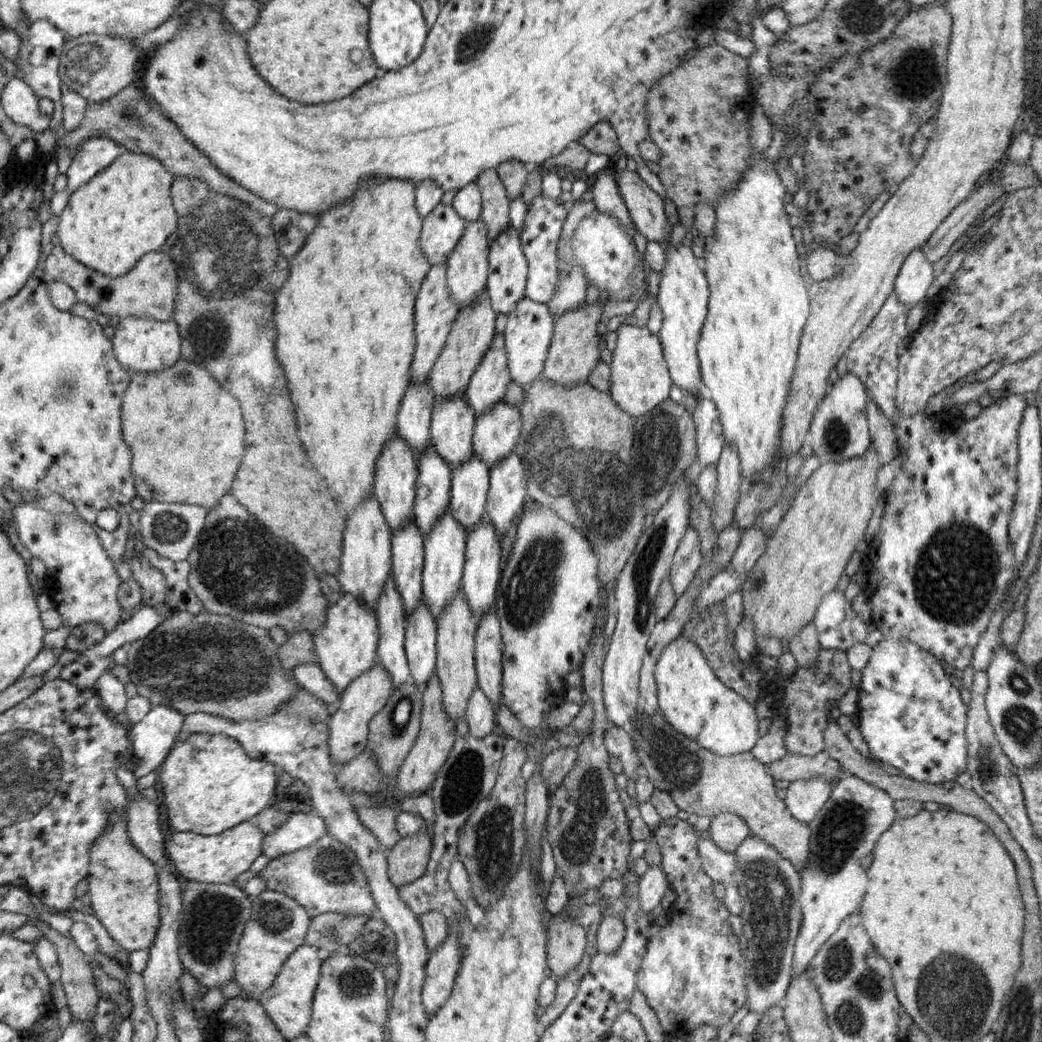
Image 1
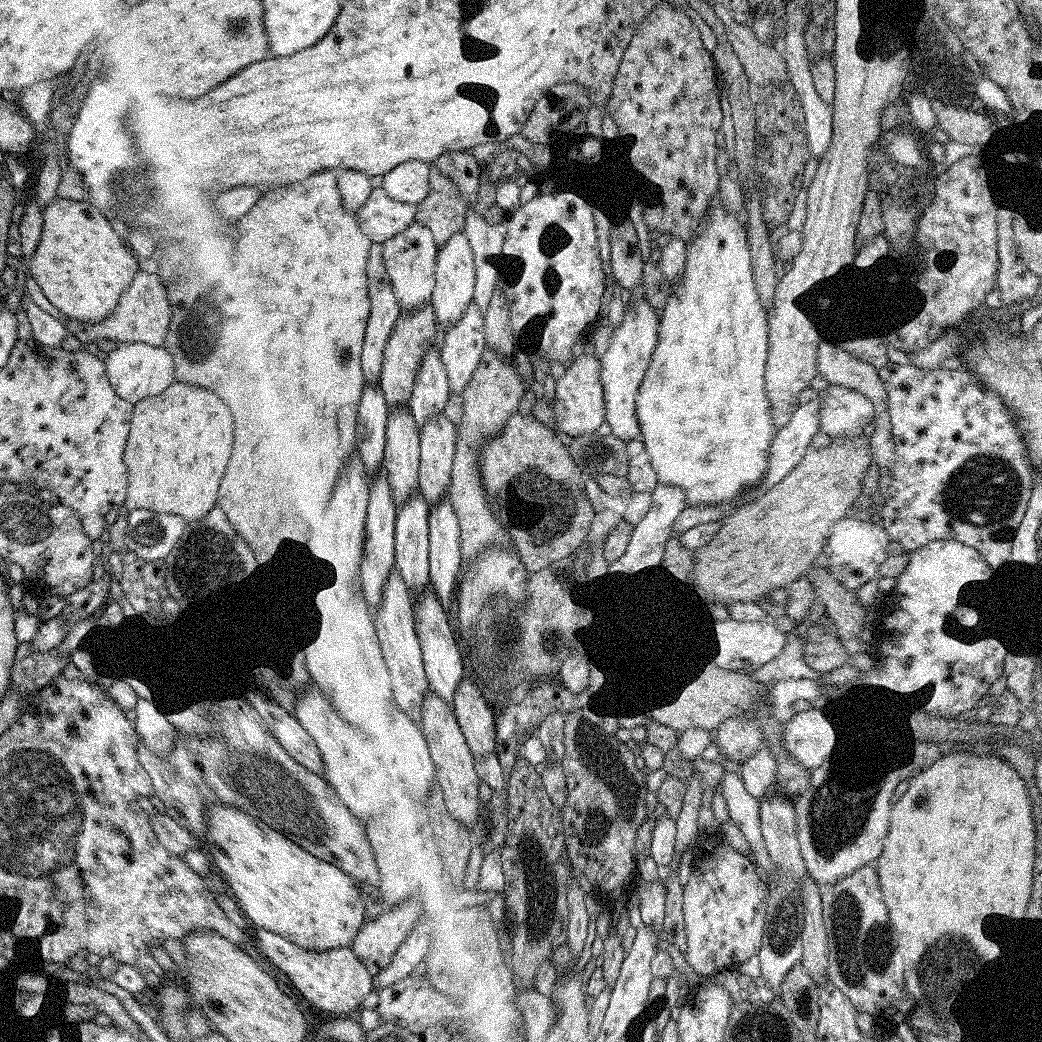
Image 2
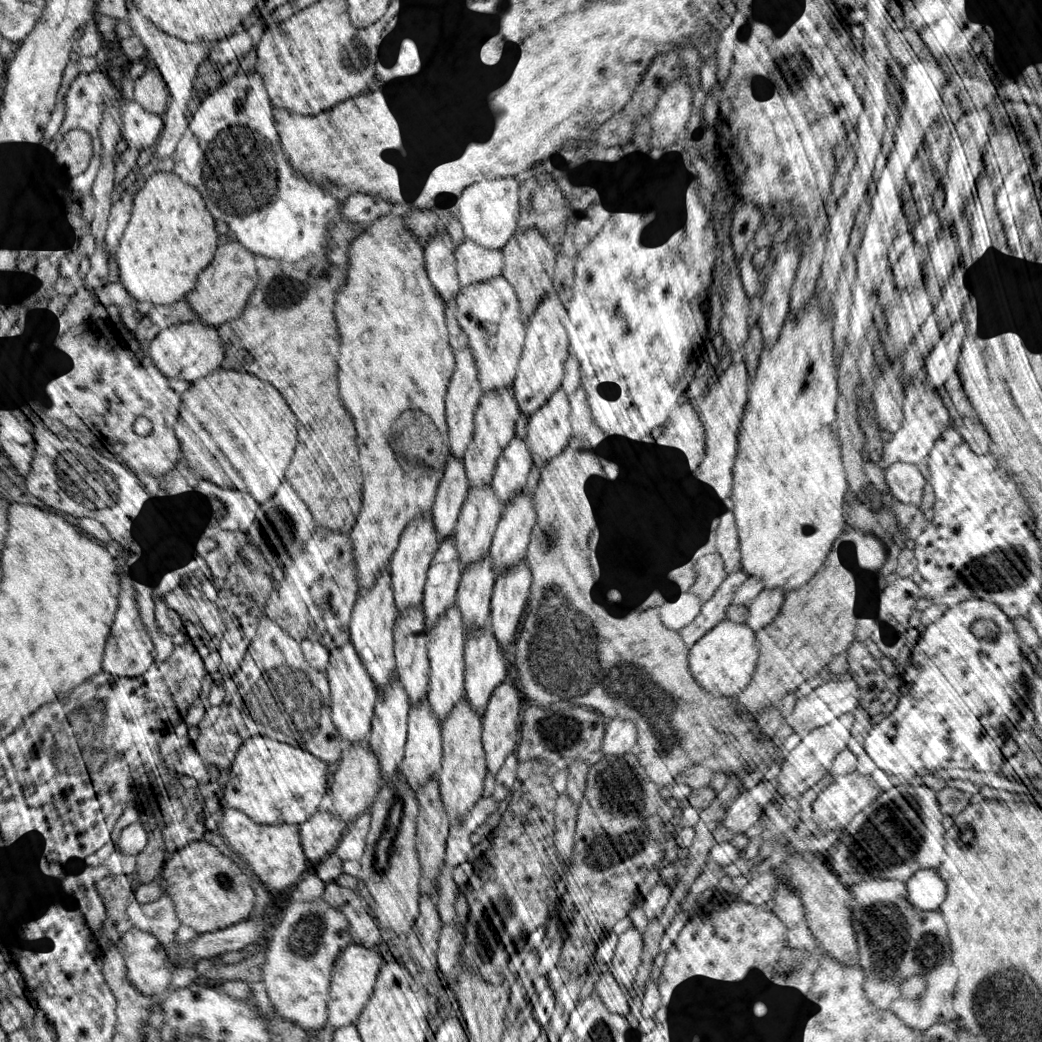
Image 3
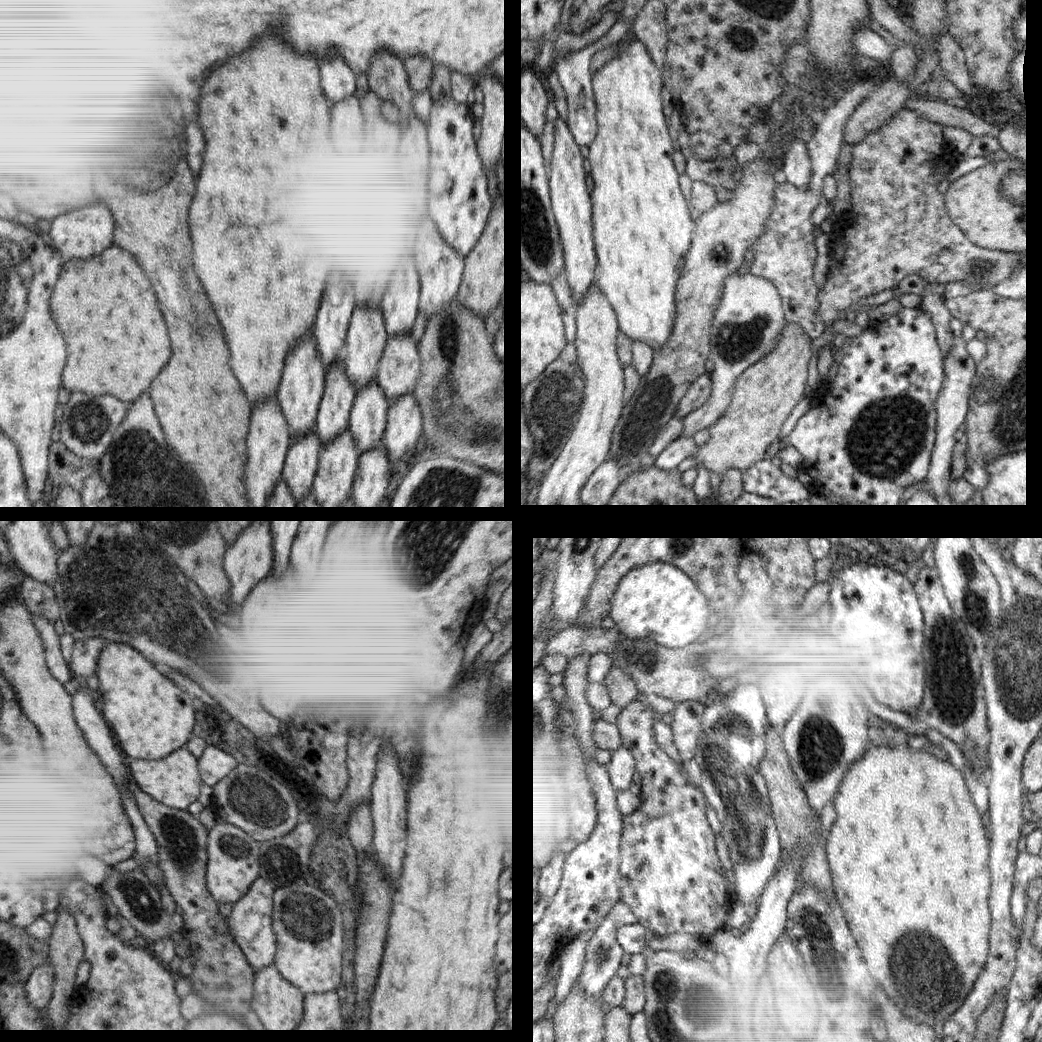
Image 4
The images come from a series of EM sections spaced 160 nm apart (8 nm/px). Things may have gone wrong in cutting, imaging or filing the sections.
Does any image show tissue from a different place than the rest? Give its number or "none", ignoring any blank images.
none

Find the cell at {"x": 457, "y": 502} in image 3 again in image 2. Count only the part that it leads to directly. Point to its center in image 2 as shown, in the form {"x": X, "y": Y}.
{"x": 370, "y": 427}

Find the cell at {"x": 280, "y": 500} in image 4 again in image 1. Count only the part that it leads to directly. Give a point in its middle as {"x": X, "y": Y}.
{"x": 391, "y": 610}

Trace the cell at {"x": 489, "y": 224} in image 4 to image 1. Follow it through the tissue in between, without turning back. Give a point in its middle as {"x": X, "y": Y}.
{"x": 574, "y": 351}

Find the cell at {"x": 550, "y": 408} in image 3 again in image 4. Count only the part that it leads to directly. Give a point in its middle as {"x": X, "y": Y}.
{"x": 441, "y": 272}

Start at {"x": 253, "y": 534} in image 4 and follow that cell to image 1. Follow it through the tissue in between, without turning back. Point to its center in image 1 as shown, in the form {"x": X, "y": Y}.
{"x": 347, "y": 648}

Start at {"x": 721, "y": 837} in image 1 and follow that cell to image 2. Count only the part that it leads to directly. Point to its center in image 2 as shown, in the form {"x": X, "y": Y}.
{"x": 737, "y": 741}

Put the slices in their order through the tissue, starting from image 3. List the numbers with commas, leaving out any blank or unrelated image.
3, 2, 1, 4

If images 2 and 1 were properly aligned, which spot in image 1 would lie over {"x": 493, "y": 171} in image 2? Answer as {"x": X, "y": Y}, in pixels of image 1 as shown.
{"x": 538, "y": 187}

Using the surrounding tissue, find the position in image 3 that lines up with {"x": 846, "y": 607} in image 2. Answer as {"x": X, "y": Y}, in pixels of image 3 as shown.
{"x": 881, "y": 663}

